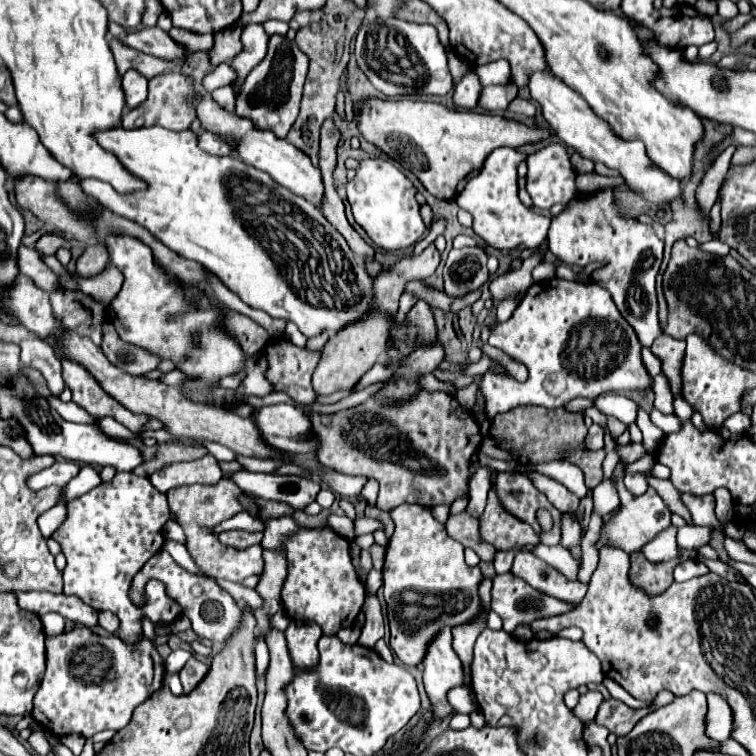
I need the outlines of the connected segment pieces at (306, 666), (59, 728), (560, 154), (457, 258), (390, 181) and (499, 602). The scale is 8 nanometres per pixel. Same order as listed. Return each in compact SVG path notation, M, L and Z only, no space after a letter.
M289 623L285 631L287 647L291 661L295 663L295 671L311 671L315 663L319 663L317 641L321 639L323 631L315 623Z
M75 627L73 631L47 637L45 649L47 649L47 671L45 671L41 687L35 695L33 719L57 737L77 733L77 735L83 735L85 739L89 739L95 733L105 731L105 729L115 729L115 731L123 729L129 723L133 709L139 703L143 703L145 699L149 699L155 691L155 687L153 687L153 681L155 681L155 663L153 663L155 647L149 639L145 639L143 643L139 643L133 649L113 635L101 637L87 627Z
M551 143L527 157L527 191L537 209L549 209L555 203L569 203L577 197L577 173L569 163L565 145Z
M451 249L445 269L445 293L451 297L463 297L475 289L481 289L489 281L487 253L483 249Z
M381 157L363 159L357 167L357 175L347 183L347 199L353 209L355 221L365 229L369 239L383 249L405 249L415 245L425 233L421 219L421 205L415 199L415 185L389 161Z
M509 573L505 575L497 575L493 579L493 589L491 589L491 609L503 619L503 631L507 631L509 635L513 635L513 631L519 625L529 625L535 619L543 619L543 617L553 617L553 615L561 615L571 611L571 603L563 603L561 599L551 599L549 595L533 589L531 585L527 585L523 579L513 577Z

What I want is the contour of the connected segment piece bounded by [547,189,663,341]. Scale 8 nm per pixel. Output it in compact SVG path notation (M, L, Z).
M601 189L589 197L573 199L567 209L551 221L547 241L551 253L567 265L585 267L593 261L607 261L607 265L597 269L591 279L611 293L617 309L635 329L639 341L651 337L651 331L657 325L655 277L663 259L663 241L657 239L651 225L619 217L613 189Z

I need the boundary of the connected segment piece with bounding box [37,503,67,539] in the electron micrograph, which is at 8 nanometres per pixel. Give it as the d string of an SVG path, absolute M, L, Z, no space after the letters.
M59 503L59 505L55 505L53 509L45 511L45 513L37 519L37 523L39 523L39 529L41 529L43 537L47 537L47 539L49 539L49 537L59 529L59 525L63 525L65 513L67 513L65 503Z

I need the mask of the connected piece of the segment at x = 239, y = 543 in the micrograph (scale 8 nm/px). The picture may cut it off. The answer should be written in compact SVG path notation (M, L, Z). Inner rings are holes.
M223 531L217 537L223 545L231 545L237 549L245 549L251 547L253 543L261 541L261 533L245 533L245 531Z

